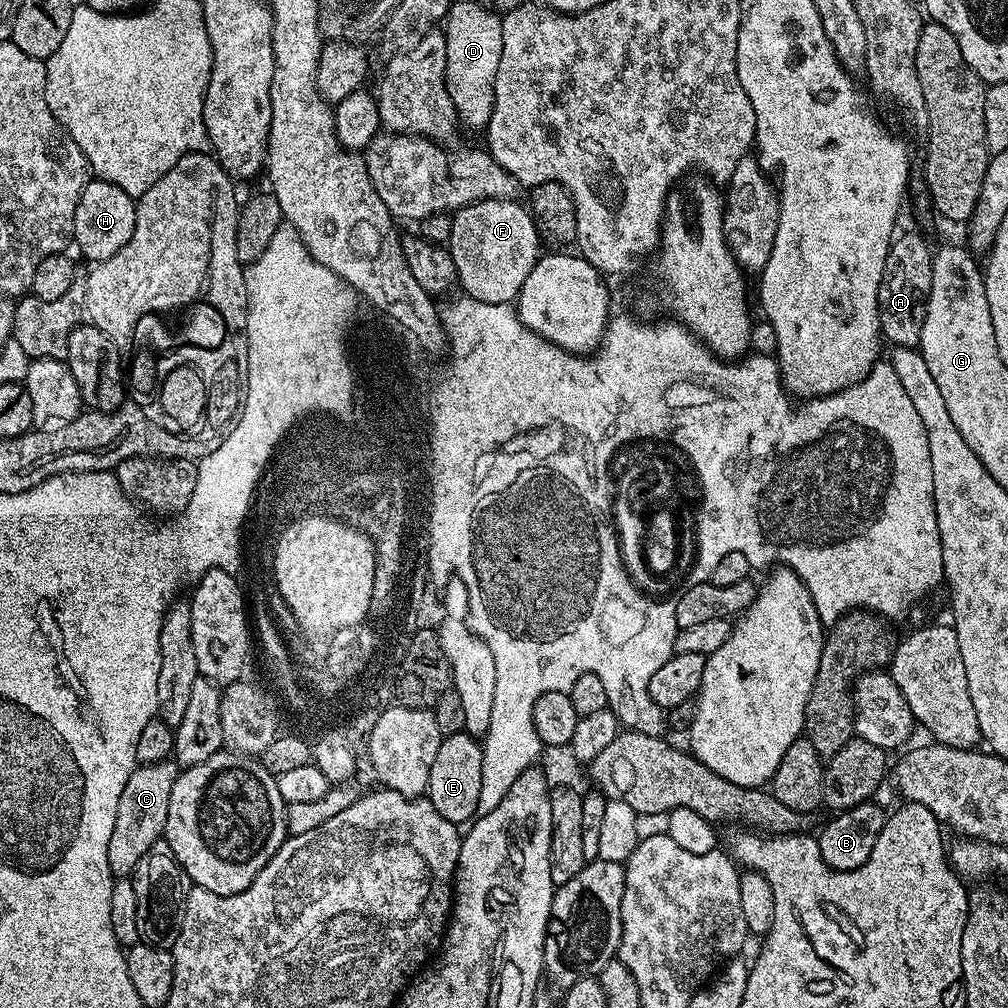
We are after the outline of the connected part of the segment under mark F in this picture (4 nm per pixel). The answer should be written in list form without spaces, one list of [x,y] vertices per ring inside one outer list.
[[[475,200],[464,208],[457,208],[452,216],[450,238],[446,245],[450,258],[454,258],[454,270],[463,295],[478,302],[512,304],[522,290],[522,282],[542,255],[542,241],[531,211],[515,200]]]

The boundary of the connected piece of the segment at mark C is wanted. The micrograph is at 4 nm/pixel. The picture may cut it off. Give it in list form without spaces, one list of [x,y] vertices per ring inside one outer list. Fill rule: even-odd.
[[[175,759],[160,760],[156,764],[140,764],[130,774],[130,782],[118,798],[118,814],[114,818],[114,830],[110,834],[108,861],[113,877],[128,878],[135,872],[144,855],[161,843],[166,814],[170,814],[170,790],[180,777],[181,767]]]

